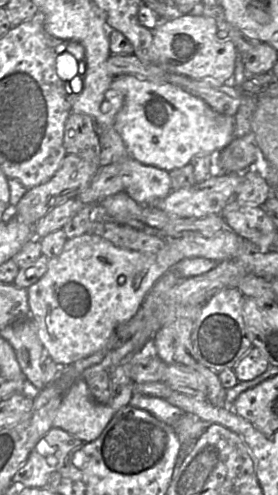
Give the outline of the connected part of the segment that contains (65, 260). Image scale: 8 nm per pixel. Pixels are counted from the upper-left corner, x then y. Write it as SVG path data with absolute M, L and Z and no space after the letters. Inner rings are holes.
M229 228L211 238L190 235L168 239L167 246L154 254L118 247L91 230L67 239L61 253L48 260L46 273L35 284L27 288L30 318L36 324L45 355L50 356L58 365L65 366L102 349L117 327L129 321L138 312L156 282L181 260L203 257L222 262L257 251L252 243ZM138 273L143 274L143 278L140 286L135 288L134 279Z

